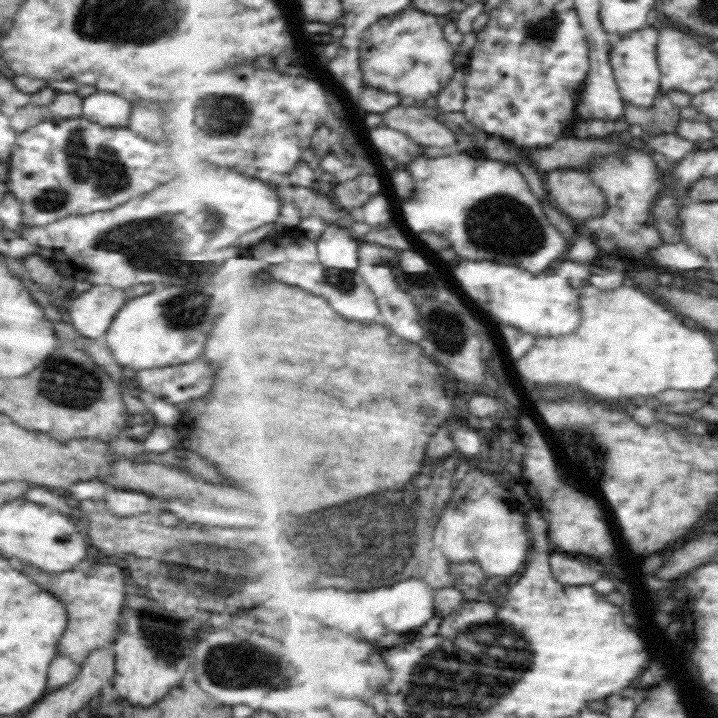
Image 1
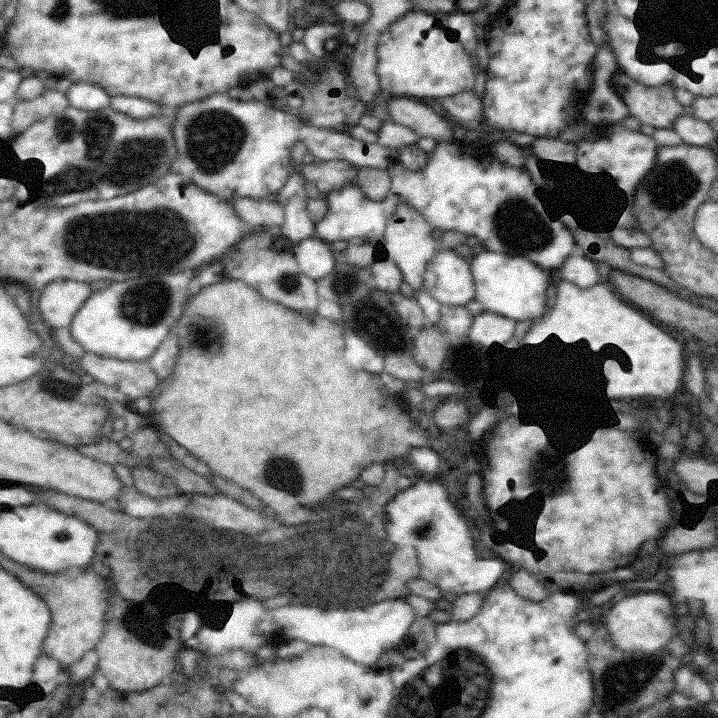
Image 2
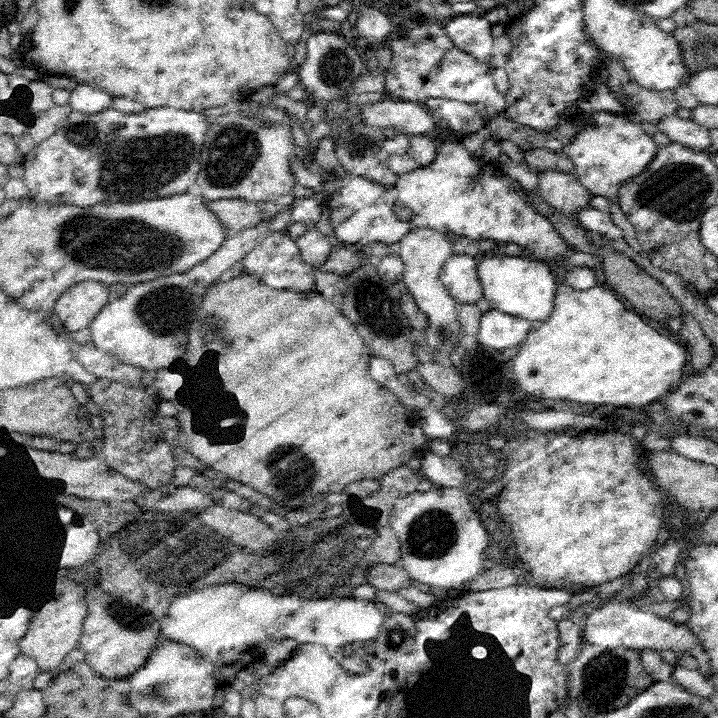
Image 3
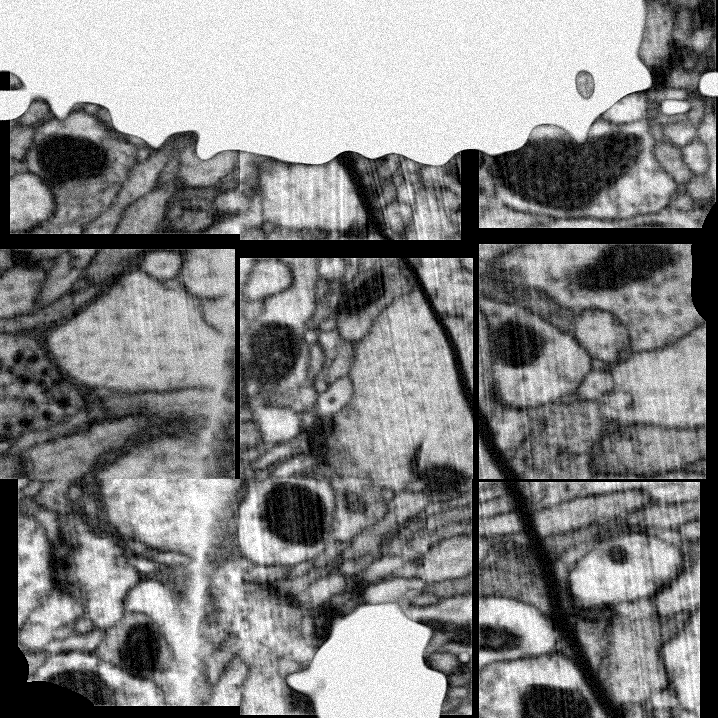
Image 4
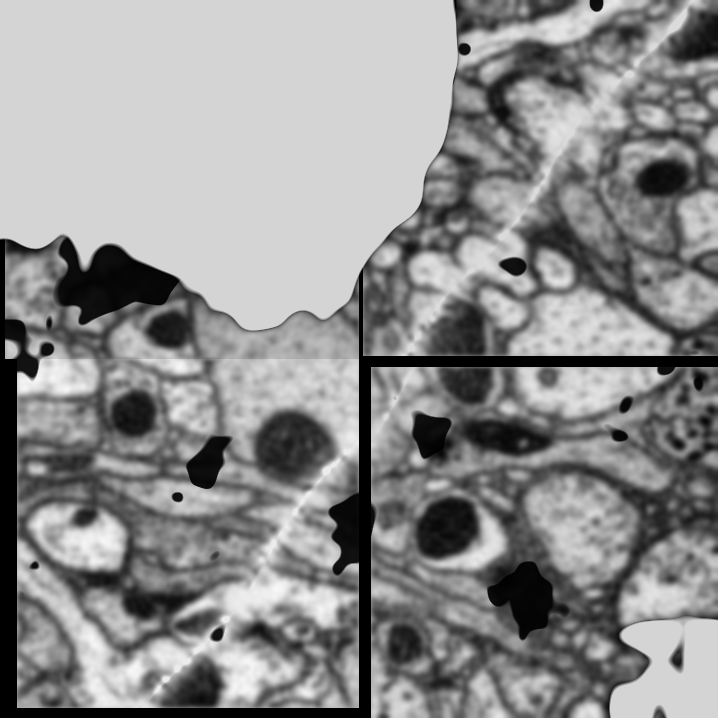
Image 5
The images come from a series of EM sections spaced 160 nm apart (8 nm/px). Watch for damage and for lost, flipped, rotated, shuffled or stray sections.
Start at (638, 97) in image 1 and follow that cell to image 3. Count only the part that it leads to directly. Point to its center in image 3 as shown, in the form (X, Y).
(653, 57)

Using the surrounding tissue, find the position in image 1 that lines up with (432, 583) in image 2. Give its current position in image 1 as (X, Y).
(449, 559)

